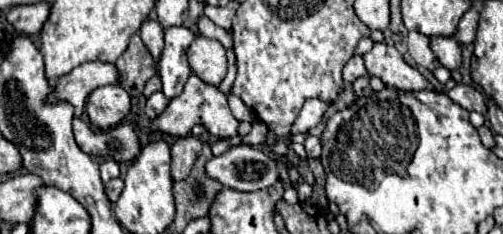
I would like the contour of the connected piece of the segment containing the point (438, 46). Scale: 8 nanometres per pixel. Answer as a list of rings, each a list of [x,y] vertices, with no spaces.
[[[432,35],[430,37],[430,49],[434,51],[436,59],[440,61],[442,67],[454,71],[460,67],[462,57],[460,57],[460,45],[456,43],[454,37],[444,37],[444,35]]]

